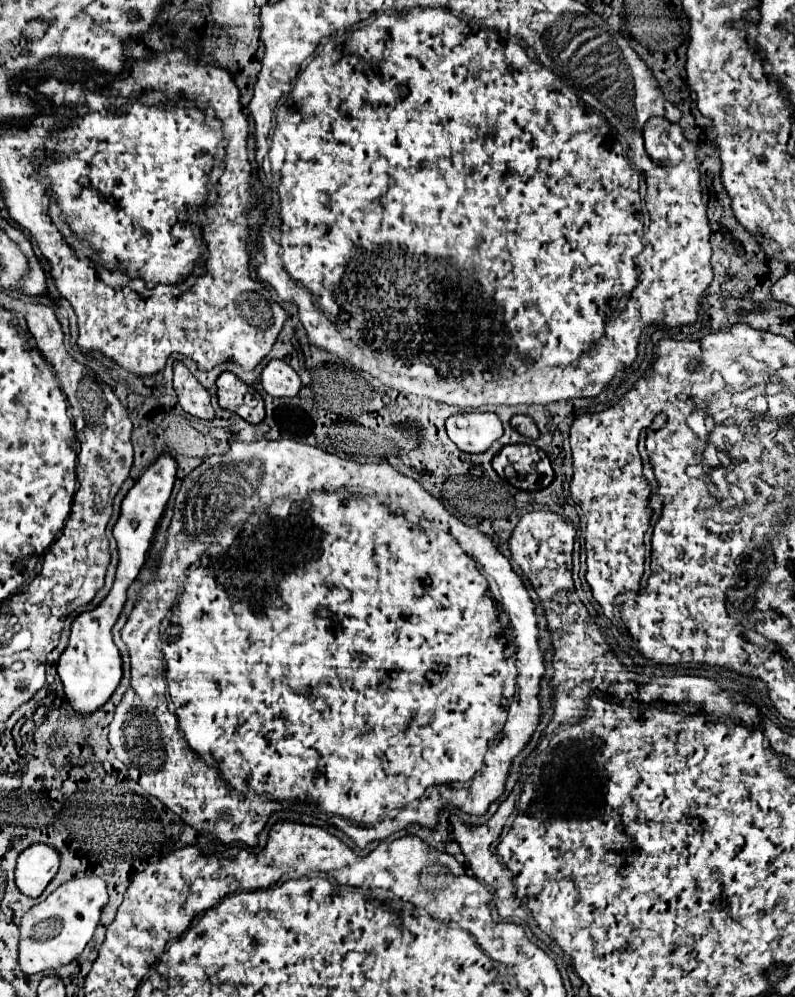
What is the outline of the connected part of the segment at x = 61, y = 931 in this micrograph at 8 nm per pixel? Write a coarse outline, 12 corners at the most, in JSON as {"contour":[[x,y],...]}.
{"contour":[[71,879],[21,921],[31,975],[73,961],[91,941],[107,883]]}

